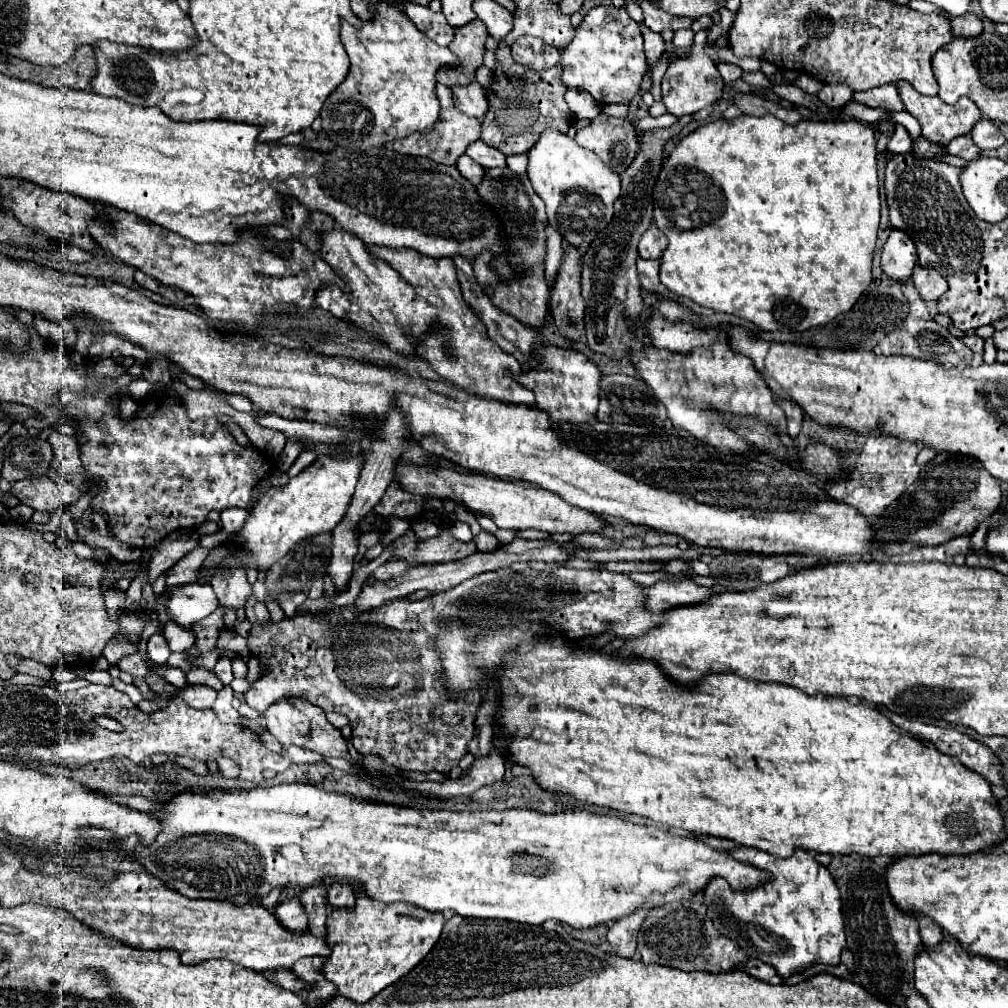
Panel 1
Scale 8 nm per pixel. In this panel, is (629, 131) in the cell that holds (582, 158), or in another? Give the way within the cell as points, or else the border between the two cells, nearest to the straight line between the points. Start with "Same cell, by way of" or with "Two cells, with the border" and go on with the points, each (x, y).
Two cells, with the border (574, 138), (579, 146), (591, 150), (592, 153), (601, 158), (607, 168), (620, 175)

